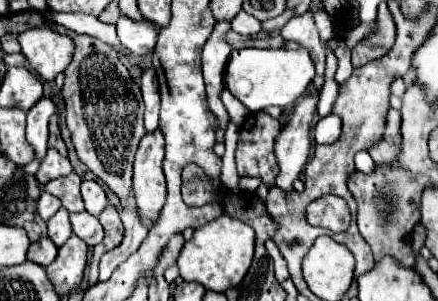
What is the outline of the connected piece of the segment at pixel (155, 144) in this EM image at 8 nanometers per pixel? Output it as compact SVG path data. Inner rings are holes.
M157 128L155 132L145 134L141 138L133 164L133 192L139 216L147 226L151 226L159 218L159 212L167 198L163 158L165 158L165 138Z

